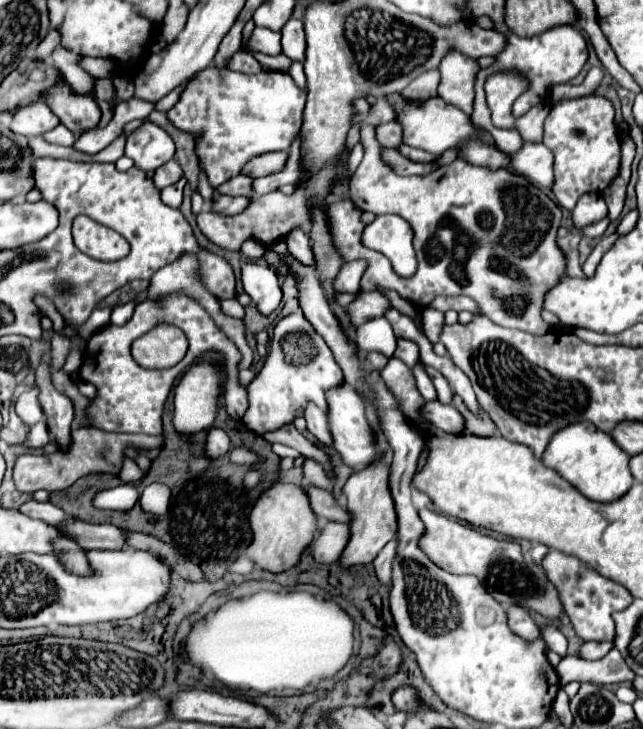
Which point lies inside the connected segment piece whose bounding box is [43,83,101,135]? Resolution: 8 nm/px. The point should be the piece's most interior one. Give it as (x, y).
(79, 114)

